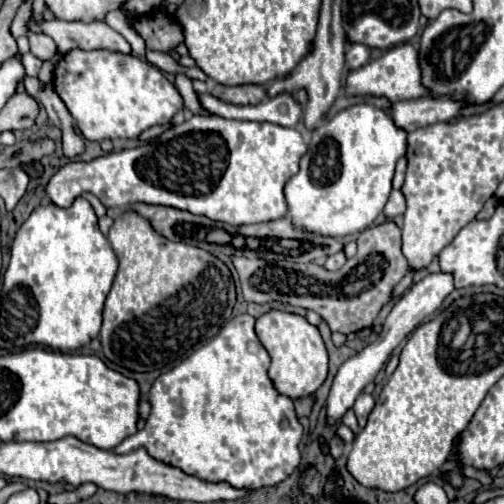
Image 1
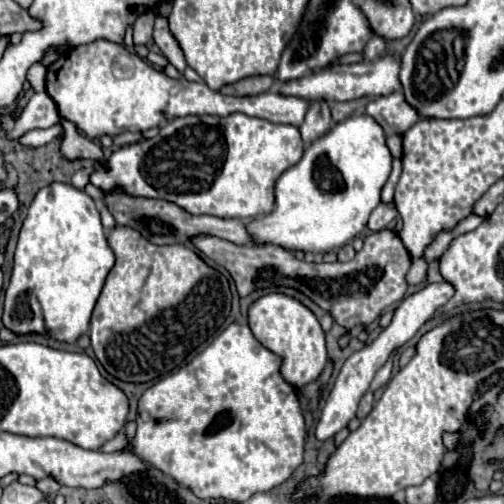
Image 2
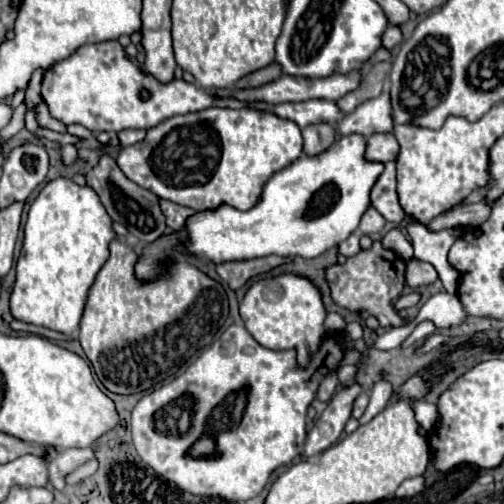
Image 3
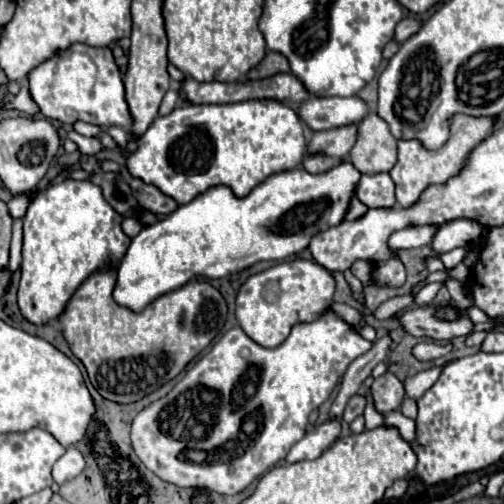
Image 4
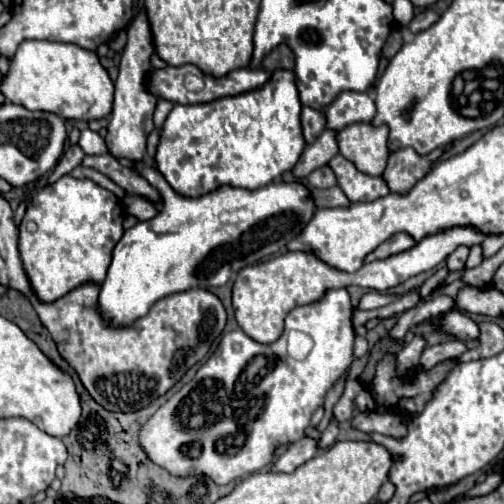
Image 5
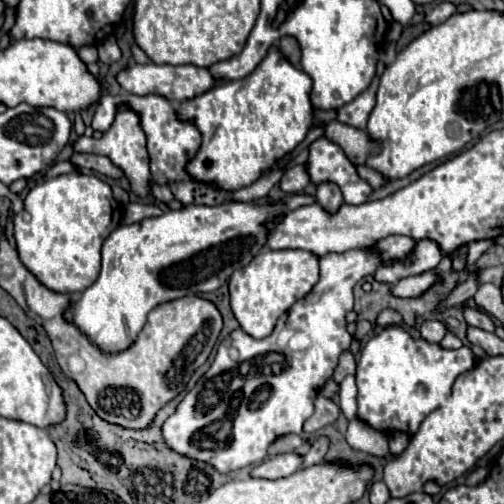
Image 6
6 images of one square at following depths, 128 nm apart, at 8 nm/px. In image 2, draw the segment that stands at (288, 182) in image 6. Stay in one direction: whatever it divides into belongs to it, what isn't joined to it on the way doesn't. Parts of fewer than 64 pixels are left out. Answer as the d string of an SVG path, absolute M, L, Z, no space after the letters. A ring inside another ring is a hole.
M392 92L390 96L382 96L372 100L366 106L366 114L372 116L388 136L392 134L404 134L408 128L412 128L420 114L416 108L412 108L402 92Z

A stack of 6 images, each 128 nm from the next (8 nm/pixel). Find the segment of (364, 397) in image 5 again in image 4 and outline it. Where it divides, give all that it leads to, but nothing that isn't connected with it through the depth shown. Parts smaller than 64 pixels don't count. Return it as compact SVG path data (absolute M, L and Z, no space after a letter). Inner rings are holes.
M370 391L365 394L365 398L367 401L363 414L365 419L365 428L367 430L372 430L380 426L383 423L384 418L380 413L376 412Z

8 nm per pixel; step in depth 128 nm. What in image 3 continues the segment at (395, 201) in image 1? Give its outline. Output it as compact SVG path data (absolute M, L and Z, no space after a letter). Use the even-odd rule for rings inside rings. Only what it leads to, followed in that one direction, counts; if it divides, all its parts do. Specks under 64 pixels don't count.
M370 208L366 214L364 214L364 220L360 220L360 232L362 234L378 234L382 228L384 228L386 220L384 216L380 216L380 212L376 212L376 208Z

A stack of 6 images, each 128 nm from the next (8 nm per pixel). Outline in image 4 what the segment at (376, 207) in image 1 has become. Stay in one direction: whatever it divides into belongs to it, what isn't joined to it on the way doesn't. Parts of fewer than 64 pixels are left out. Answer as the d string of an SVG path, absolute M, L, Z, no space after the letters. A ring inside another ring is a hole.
M342 160L322 174L310 174L304 168L292 168L272 174L262 184L258 184L246 198L236 198L228 186L210 188L190 204L178 206L178 210L164 220L158 220L152 226L144 226L142 232L132 238L126 256L118 266L114 300L120 306L142 310L154 298L184 286L194 276L222 278L262 260L286 260L288 256L308 250L312 236L344 222L350 200L356 196L360 176L362 174L354 168L350 160Z

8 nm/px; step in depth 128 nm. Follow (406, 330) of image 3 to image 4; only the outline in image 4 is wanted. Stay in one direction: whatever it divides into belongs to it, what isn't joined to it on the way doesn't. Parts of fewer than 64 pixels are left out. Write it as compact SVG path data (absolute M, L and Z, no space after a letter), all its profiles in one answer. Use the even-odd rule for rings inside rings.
M326 310L310 324L296 324L288 340L278 348L264 348L248 338L240 326L234 326L212 344L206 356L186 370L182 380L164 398L138 412L130 432L132 448L142 464L164 482L234 496L286 458L290 446L306 434L308 414L328 400L348 364L372 346L332 310Z

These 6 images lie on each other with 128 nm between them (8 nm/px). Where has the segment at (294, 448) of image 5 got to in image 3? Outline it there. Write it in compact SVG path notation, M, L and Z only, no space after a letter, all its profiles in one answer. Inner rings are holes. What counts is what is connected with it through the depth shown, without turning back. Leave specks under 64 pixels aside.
M350 382L332 396L326 410L322 412L314 428L308 432L306 448L302 452L304 456L314 456L324 452L340 438L346 422L352 416L352 404L360 392L362 392L362 386L358 382Z

